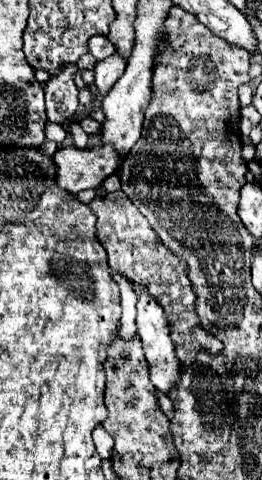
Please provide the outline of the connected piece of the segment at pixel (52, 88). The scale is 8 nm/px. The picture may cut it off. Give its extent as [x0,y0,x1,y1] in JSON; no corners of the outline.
[46,64,78,126]

